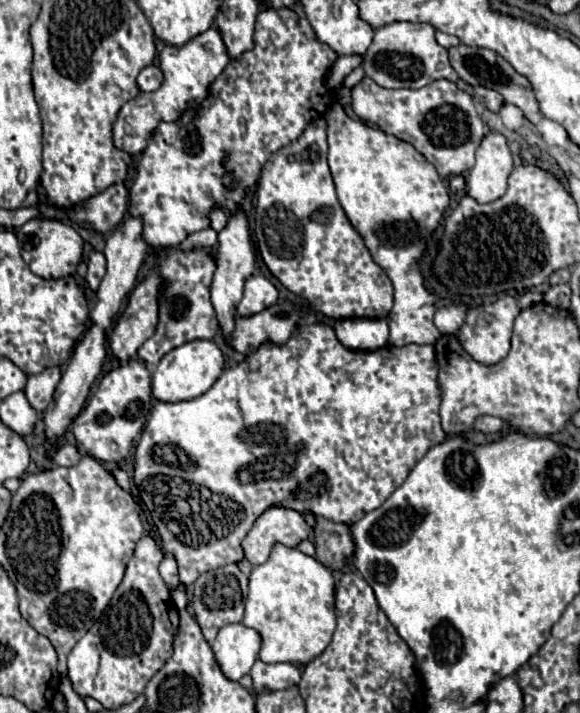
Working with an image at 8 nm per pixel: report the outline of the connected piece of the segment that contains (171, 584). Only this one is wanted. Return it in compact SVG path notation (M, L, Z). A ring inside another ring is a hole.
M166 554L166 556L164 556L164 560L162 560L162 564L160 564L160 574L162 574L162 578L164 578L164 582L166 582L166 586L168 586L170 590L174 590L174 588L180 586L178 568L176 568L176 560L174 560L172 554Z

